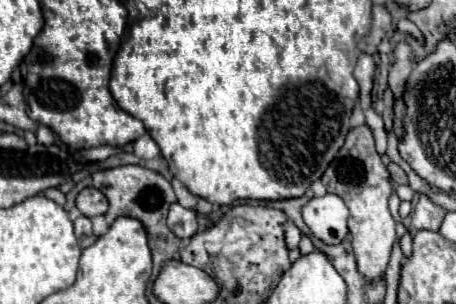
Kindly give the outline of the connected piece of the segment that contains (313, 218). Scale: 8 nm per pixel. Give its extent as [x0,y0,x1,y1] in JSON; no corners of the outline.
[303,194,349,244]

